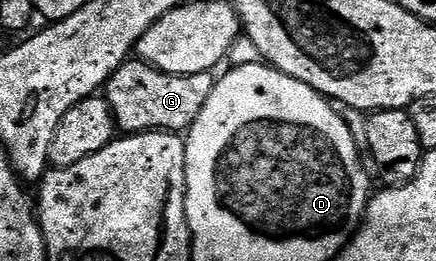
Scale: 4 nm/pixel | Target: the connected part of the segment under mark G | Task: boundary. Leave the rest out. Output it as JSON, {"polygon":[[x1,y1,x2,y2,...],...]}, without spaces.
{"polygon":[[135,58,123,64,107,81,105,99,115,116,120,133,166,130,179,134,190,129,197,114,201,114,209,94,215,88,215,82,216,77,211,72,178,76,162,72,161,69]]}

